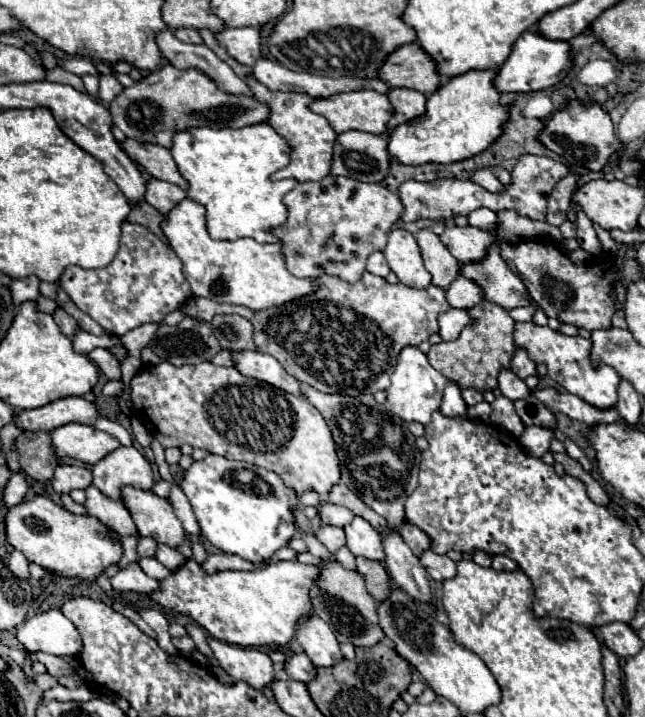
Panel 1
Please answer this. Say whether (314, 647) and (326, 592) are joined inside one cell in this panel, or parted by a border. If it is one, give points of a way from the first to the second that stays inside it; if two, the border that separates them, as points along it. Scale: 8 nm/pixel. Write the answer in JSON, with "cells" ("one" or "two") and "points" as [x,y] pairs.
{"cells":"two","points":[[313,613],[316,613],[330,626],[339,643]]}

